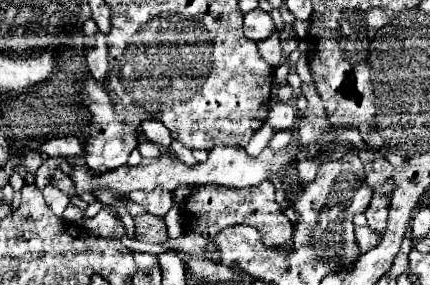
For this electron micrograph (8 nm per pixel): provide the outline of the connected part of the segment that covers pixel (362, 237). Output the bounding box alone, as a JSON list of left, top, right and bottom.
[354,227,380,255]

